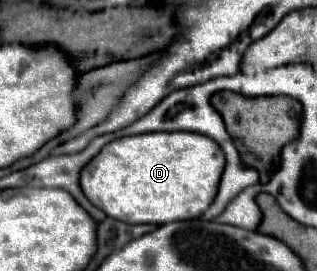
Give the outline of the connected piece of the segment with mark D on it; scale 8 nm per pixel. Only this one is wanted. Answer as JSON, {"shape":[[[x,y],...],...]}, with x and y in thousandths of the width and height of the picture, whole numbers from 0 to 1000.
{"shape":[[[448,491],[429,506],[385,506],[322,542],[252,638],[252,690],[278,742],[322,771],[341,801],[391,823],[473,823],[517,830],[536,815],[618,808],[669,749],[694,631],[707,624],[707,565],[688,528],[631,491]]]}

